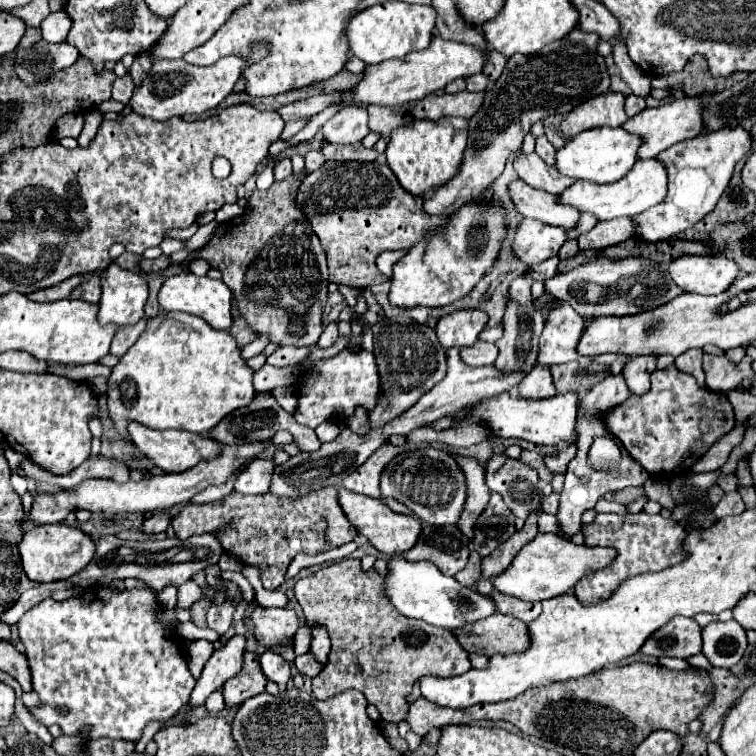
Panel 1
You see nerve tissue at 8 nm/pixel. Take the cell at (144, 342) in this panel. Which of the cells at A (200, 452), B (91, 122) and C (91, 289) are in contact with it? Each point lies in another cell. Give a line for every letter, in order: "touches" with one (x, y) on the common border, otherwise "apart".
A: touches (160, 429)
B: apart
C: apart

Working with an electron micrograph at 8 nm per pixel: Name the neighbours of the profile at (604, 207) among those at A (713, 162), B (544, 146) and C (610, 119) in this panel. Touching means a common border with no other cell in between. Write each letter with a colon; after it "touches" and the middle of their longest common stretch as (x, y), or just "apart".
A: touches (666, 192)
B: apart
C: apart

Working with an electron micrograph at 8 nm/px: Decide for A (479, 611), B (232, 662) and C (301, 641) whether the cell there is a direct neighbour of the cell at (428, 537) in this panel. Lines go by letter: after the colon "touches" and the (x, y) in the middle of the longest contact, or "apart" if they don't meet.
A: touches (428, 561)
B: apart
C: apart

